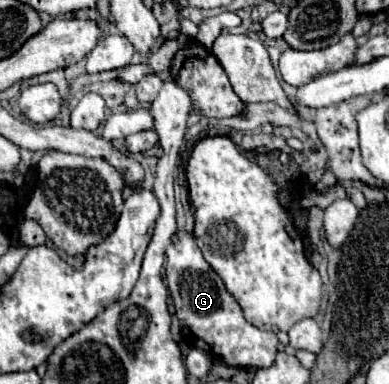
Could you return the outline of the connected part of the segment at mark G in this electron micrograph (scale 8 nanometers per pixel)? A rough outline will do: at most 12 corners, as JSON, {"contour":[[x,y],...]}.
{"contour":[[179,230],[165,268],[183,338],[227,366],[269,368],[255,328]]}

